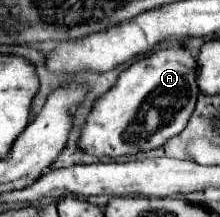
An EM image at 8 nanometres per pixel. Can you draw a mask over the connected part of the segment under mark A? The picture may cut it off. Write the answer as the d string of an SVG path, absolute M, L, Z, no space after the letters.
M186 48L158 50L124 68L116 84L100 96L82 130L80 148L94 156L126 156L148 152L180 134L200 94L196 84L196 58Z

